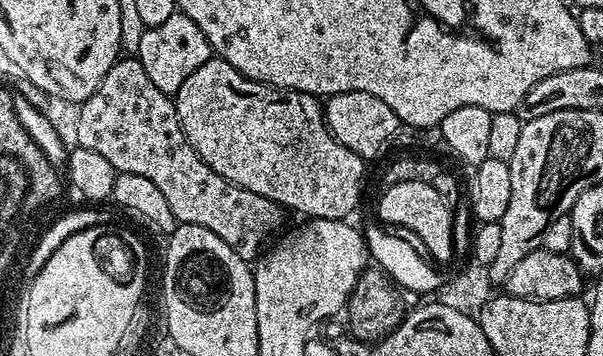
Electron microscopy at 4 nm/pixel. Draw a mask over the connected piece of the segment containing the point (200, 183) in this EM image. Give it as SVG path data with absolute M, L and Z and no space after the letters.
M121 57L115 65L102 77L102 85L94 89L94 93L86 102L79 104L81 117L78 124L78 144L86 149L94 149L94 153L106 157L110 165L114 165L117 173L138 173L138 177L146 177L154 184L170 205L177 224L189 223L202 225L202 229L210 229L214 237L222 237L238 257L249 261L255 260L265 250L268 238L284 223L285 208L279 207L270 197L258 197L258 193L250 193L250 189L242 189L230 181L226 181L190 145L186 133L180 124L175 102L146 77L146 69L142 69L139 58Z

